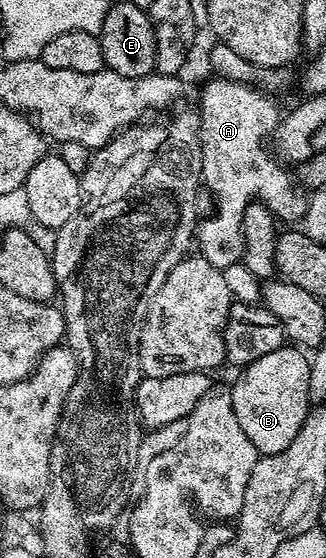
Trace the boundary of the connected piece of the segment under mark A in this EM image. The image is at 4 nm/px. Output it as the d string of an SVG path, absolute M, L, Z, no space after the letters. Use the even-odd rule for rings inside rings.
M213 78L210 79L210 81L210 84L206 86L201 94L201 108L199 107L199 115L201 118L201 178L207 192L209 188L210 194L213 195L213 213L211 213L206 220L204 217L204 219L200 221L199 227L195 232L195 248L200 256L207 258L207 262L211 262L211 266L215 266L222 270L229 270L229 267L231 267L233 263L236 265L241 258L243 248L243 214L247 210L249 204L254 202L264 204L265 209L278 221L297 220L297 222L301 222L304 221L305 218L305 205L307 200L304 195L301 197L302 189L295 183L294 173L292 176L292 174L288 172L290 169L286 167L286 165L267 147L267 141L272 137L274 130L277 129L277 123L280 122L283 115L283 109L273 101L276 99L274 99L270 93L262 92L260 88L251 88L244 84L240 84L239 82L231 82L230 80L222 80L220 78Z

